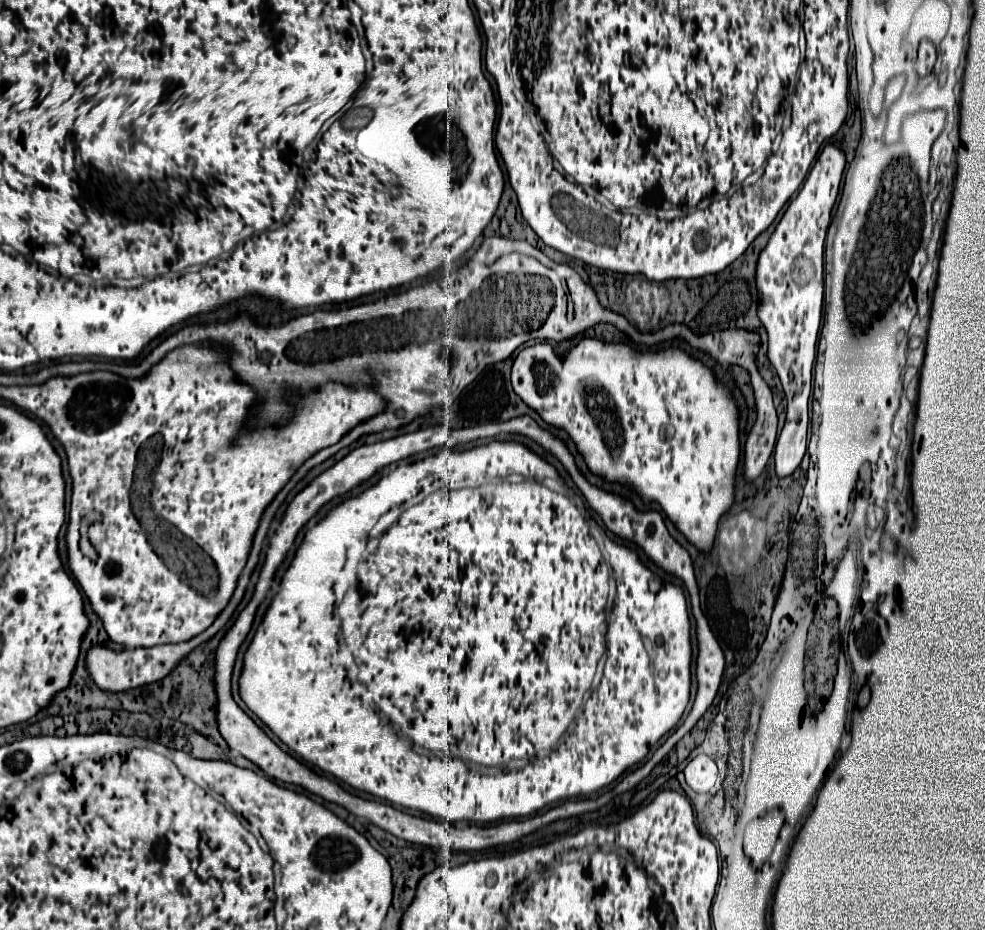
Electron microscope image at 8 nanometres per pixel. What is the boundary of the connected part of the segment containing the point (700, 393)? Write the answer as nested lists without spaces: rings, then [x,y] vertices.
[[[581,338],[563,356],[559,356],[555,346],[549,342],[539,342],[539,344],[523,348],[513,362],[511,384],[513,384],[515,394],[531,410],[535,410],[543,418],[543,422],[547,422],[549,426],[555,426],[559,430],[565,430],[569,434],[569,438],[573,440],[577,452],[583,456],[591,474],[603,478],[605,482],[611,482],[611,484],[617,482],[617,484],[629,488],[645,504],[657,502],[661,512],[675,524],[675,528],[687,538],[689,544],[693,544],[703,554],[709,554],[713,550],[717,524],[719,524],[721,516],[727,514],[731,510],[731,506],[735,504],[735,484],[737,484],[737,466],[739,466],[739,458],[741,458],[741,442],[739,442],[739,404],[733,398],[733,390],[727,384],[719,382],[715,378],[715,372],[709,366],[705,366],[699,358],[693,358],[691,354],[687,354],[683,348],[665,346],[659,350],[638,350],[627,342],[612,343],[597,340],[597,338]]]

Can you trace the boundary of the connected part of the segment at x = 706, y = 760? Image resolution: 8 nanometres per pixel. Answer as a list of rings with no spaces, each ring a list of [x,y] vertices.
[[[697,754],[683,770],[687,784],[695,792],[709,792],[717,780],[717,764],[711,756]]]

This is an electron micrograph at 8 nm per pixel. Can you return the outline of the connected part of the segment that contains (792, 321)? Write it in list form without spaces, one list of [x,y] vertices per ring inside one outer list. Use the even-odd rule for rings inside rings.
[[[825,146],[811,172],[807,174],[795,200],[791,200],[781,222],[771,234],[767,248],[759,254],[757,262],[755,280],[761,296],[759,320],[767,328],[769,360],[775,366],[787,396],[785,425],[775,446],[775,470],[781,478],[795,472],[807,450],[808,405],[819,326],[823,318],[823,246],[831,223],[831,210],[839,194],[843,170],[845,154],[837,146]],[[799,258],[807,262],[811,270],[805,264],[799,266]]]

